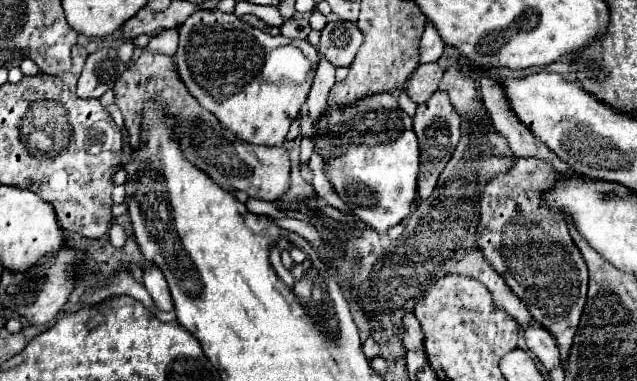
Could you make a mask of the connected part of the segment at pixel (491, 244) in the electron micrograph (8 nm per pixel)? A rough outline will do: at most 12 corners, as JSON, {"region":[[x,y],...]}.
{"region":[[548,159],[490,179],[476,245],[564,359],[588,269],[540,207]]}

